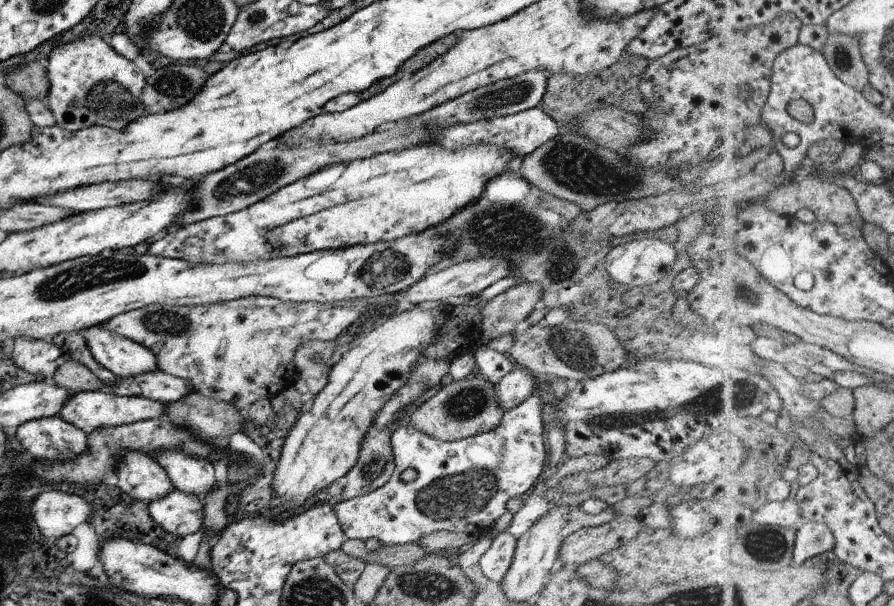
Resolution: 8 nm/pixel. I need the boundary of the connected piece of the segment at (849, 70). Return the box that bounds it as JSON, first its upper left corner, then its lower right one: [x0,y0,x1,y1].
[822,33,871,91]

